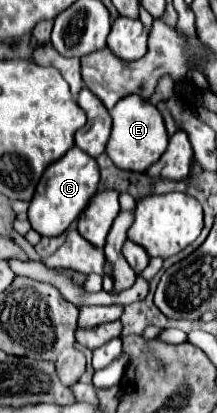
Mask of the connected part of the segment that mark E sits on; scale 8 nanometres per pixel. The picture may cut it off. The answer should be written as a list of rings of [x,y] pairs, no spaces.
[[[129,94],[121,98],[109,114],[113,118],[113,130],[111,130],[105,152],[119,168],[133,170],[133,172],[145,172],[167,150],[167,130],[165,130],[161,112],[149,100]]]

